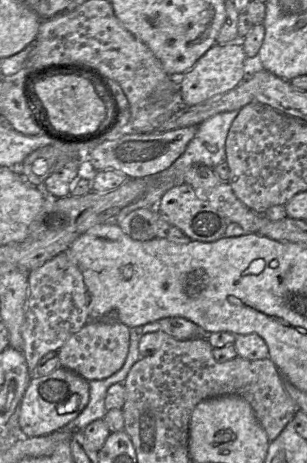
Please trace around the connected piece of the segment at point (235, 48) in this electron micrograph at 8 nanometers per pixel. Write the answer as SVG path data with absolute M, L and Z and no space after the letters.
M241 41L212 46L192 68L179 76L178 85L183 104L191 107L236 88L245 77L246 58Z

